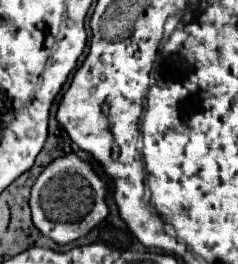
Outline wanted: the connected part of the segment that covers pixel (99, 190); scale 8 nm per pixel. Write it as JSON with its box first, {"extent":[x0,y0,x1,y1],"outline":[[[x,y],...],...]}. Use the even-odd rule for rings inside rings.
{"extent":[28,154,108,244],"outline":[[[66,154],[54,158],[36,178],[28,206],[32,210],[34,226],[56,244],[70,244],[86,236],[96,224],[108,216],[106,204],[108,184],[94,172],[92,162],[78,158],[76,154]]]}

